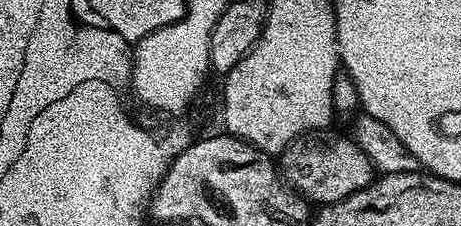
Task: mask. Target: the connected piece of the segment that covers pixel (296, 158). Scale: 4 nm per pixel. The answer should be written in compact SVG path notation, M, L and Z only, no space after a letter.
M336 129L310 130L308 134L302 134L296 138L292 144L283 152L285 158L285 170L283 166L283 177L302 198L313 204L328 204L338 202L355 192L359 192L363 187L368 186L375 177L375 171L371 160L355 144L348 133L336 134Z

